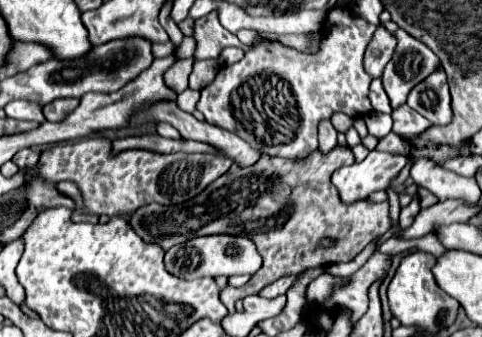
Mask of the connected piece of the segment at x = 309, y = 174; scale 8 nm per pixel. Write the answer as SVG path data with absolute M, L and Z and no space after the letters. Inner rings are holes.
M340 145L328 155L316 151L308 161L282 161L282 157L262 155L262 159L248 169L232 165L188 203L150 203L130 213L128 221L146 243L156 243L164 251L200 235L240 235L254 241L264 259L262 267L246 285L222 291L220 295L232 313L238 299L256 295L284 275L298 275L304 269L352 261L374 237L390 229L388 203L360 199L346 205L340 201L340 193L332 185L330 175L338 167L352 163L352 151ZM322 239L332 239L334 245L320 247Z

